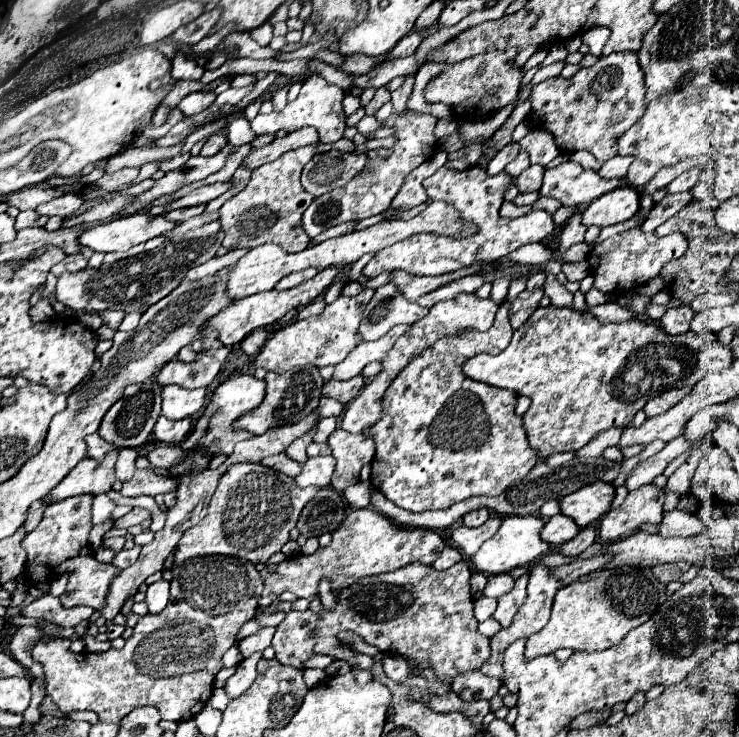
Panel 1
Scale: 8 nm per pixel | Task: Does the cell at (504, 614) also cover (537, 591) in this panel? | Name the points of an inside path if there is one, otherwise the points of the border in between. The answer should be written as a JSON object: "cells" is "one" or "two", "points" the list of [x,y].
{"cells":"two","points":[[503,628],[510,626],[512,624],[512,621],[514,620],[516,613],[520,610],[520,607],[524,604],[524,601],[526,600],[529,572]]}

